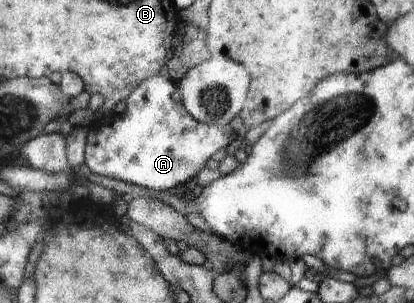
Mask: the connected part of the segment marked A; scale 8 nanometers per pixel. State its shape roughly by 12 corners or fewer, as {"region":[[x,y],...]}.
{"region":[[166,72],[111,125],[89,128],[86,165],[162,190],[234,143],[196,121]]}

